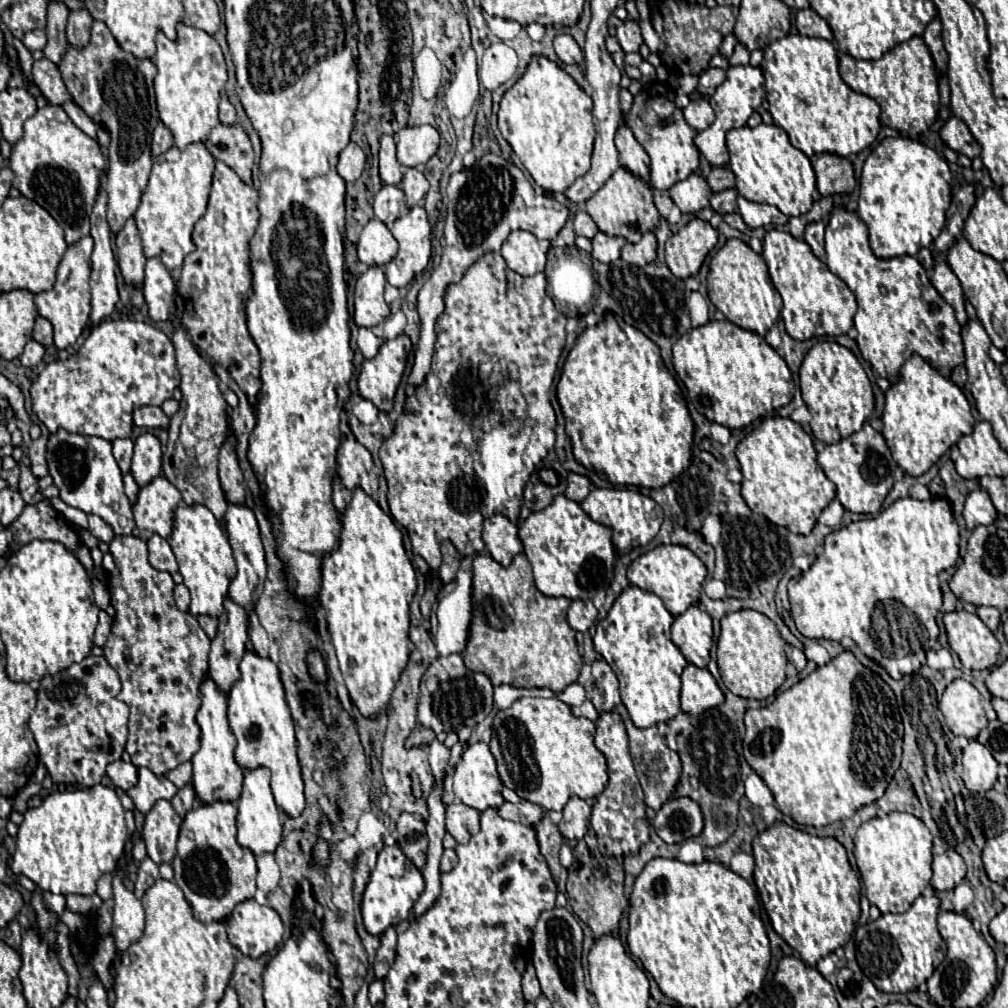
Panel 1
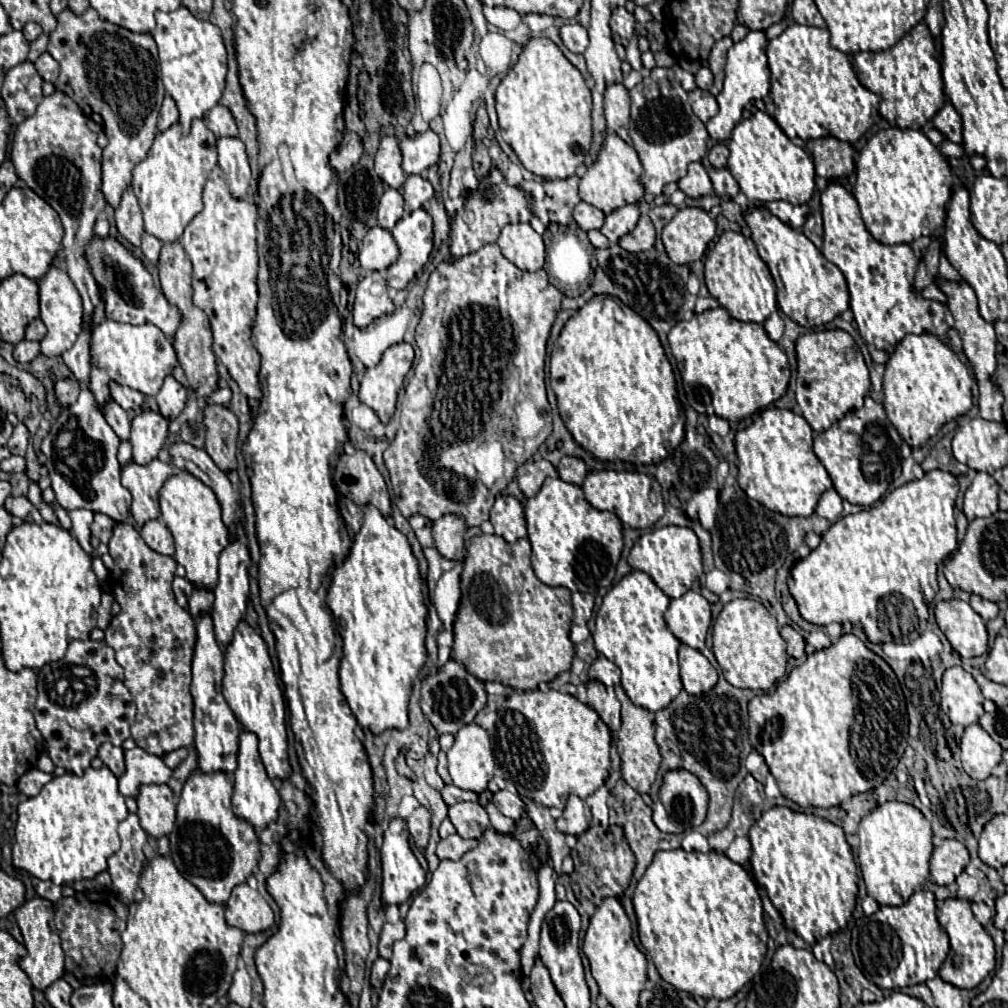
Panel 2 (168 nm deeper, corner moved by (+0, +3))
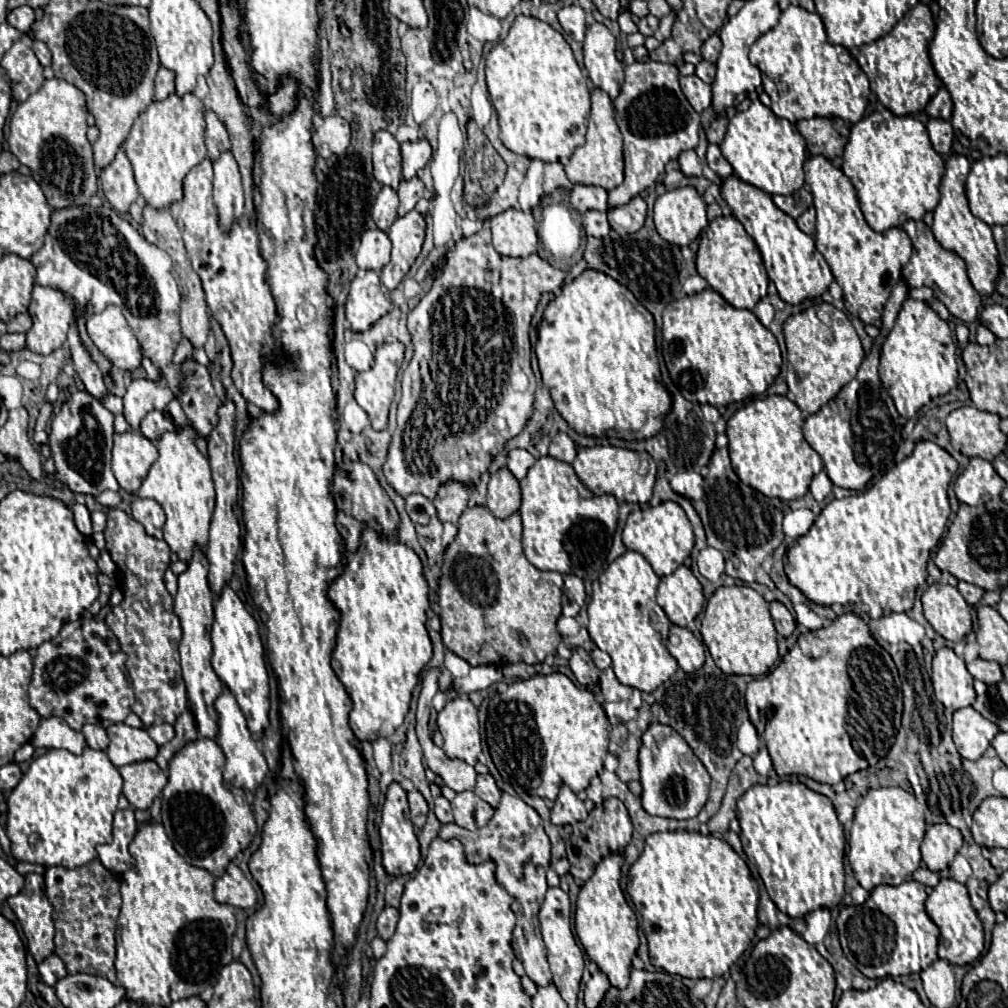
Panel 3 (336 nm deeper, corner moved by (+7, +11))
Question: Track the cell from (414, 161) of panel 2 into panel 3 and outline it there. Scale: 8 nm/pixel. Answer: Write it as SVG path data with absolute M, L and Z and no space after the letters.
M427 139L419 141L407 141L401 145L401 157L403 157L403 177L411 179L417 175L421 167L425 167L431 159L431 145Z

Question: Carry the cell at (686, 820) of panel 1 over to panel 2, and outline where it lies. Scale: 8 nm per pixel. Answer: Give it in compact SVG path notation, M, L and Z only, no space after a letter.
M684 769L666 771L658 791L658 801L652 805L652 819L656 827L664 833L688 833L704 823L706 811L708 811L708 793L704 791L700 779L696 779L696 775Z

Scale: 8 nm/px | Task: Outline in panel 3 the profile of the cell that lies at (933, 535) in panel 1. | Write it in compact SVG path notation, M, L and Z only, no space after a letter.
M921 441L917 443L915 451L911 457L903 459L901 463L896 463L891 471L887 471L877 483L873 483L867 491L859 493L859 495L851 495L851 497L845 497L845 499L833 499L823 511L821 515L815 519L813 527L809 529L807 535L799 537L797 543L787 551L787 565L785 565L785 573L791 581L791 585L795 585L811 603L817 603L817 605L823 605L823 607L831 607L833 603L841 603L841 605L867 605L869 607L869 615L871 619L879 619L881 617L881 609L889 609L889 611L895 611L895 613L907 613L911 607L913 607L913 601L915 601L915 593L917 593L917 587L919 585L925 585L925 579L927 579L927 561L929 561L929 555L931 555L931 549L935 549L939 545L942 537L945 534L947 523L949 519L949 498L947 490L953 475L957 473L957 461L945 451L941 449L939 445L931 443L931 441Z

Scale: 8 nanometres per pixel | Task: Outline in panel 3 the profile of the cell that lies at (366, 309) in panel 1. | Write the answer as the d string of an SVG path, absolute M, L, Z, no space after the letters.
M359 269L351 281L351 289L345 303L345 315L353 331L369 329L379 317L391 309L391 301L381 289L379 275L375 271Z

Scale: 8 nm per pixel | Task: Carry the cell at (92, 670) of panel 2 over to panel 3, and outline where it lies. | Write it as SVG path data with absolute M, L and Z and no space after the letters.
M79 619L67 623L55 639L37 647L33 665L29 705L41 719L63 717L71 729L81 731L87 723L109 729L123 723L131 713L135 695L125 673L125 653L103 621Z

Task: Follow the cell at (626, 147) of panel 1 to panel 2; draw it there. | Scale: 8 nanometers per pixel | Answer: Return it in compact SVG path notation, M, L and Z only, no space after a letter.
M612 83L604 89L604 117L608 129L616 131L626 143L628 137L628 119L630 119L630 95L622 83Z

